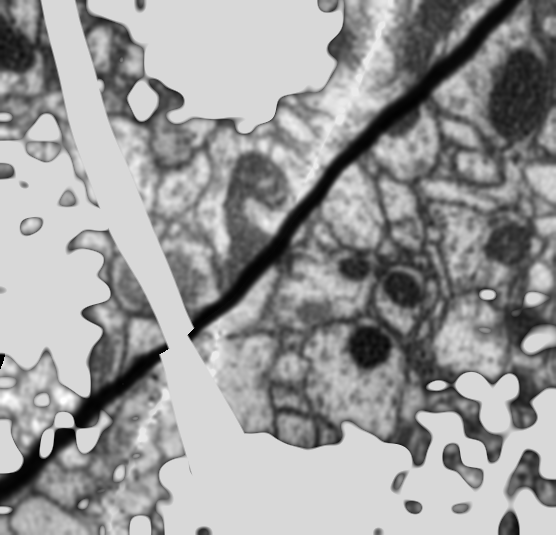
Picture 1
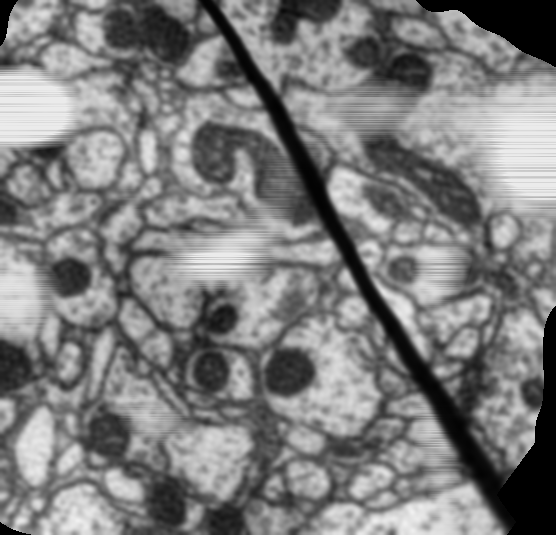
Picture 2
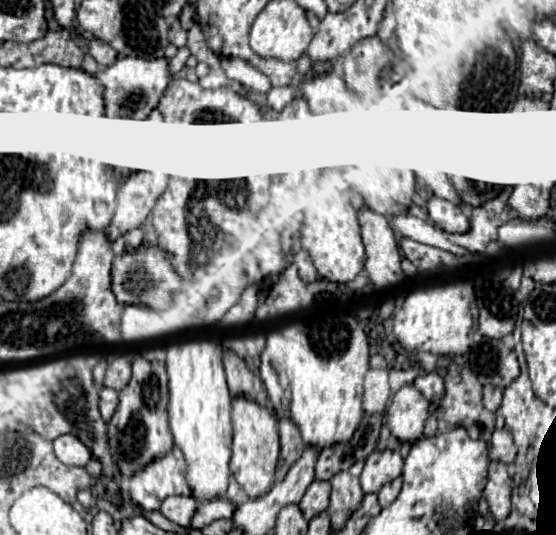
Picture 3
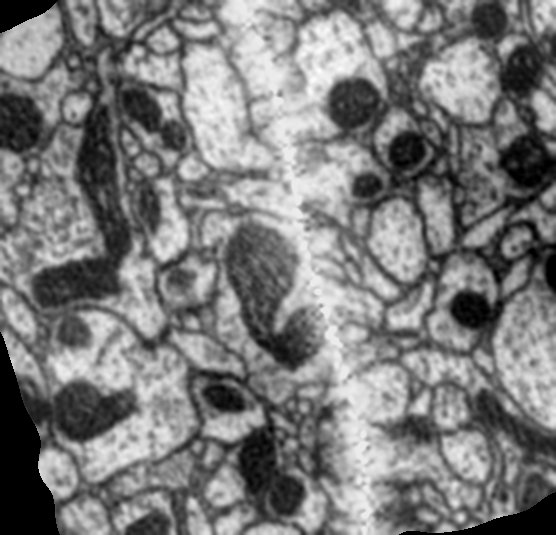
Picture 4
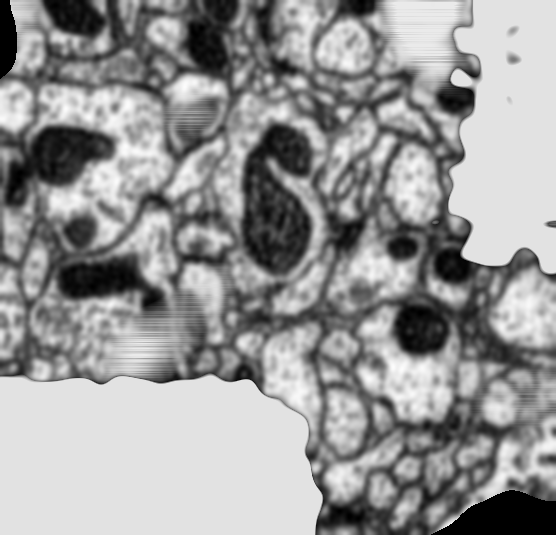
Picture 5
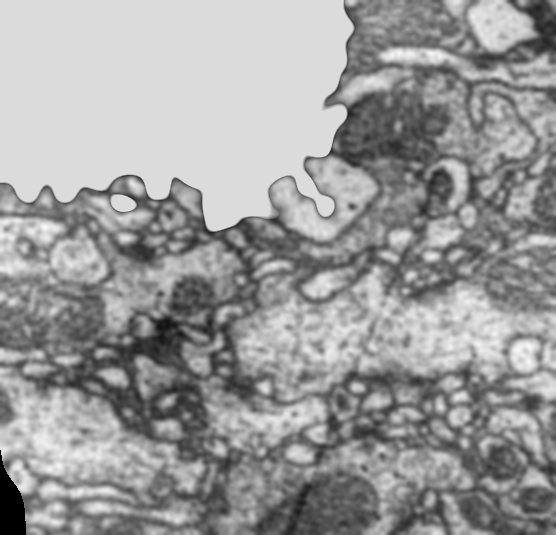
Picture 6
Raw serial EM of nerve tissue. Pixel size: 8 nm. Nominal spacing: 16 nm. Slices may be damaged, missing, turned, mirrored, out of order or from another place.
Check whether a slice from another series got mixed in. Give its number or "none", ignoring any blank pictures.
6

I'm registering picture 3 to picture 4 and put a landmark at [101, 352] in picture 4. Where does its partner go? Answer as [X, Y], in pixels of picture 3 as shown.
[38, 247]

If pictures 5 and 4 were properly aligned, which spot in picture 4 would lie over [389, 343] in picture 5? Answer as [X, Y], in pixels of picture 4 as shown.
[317, 101]

